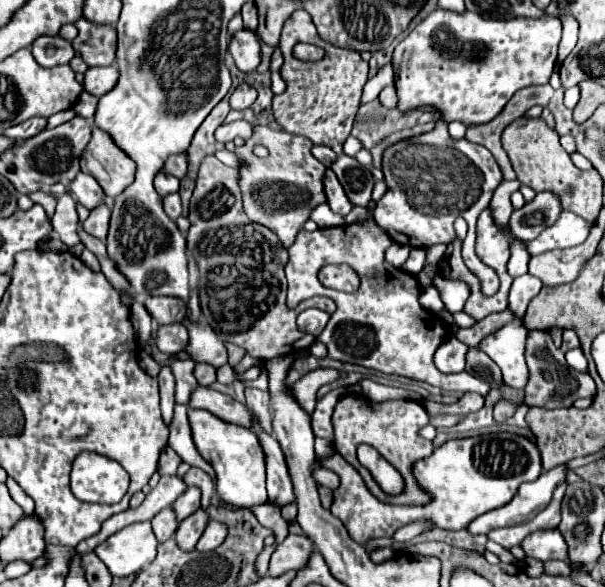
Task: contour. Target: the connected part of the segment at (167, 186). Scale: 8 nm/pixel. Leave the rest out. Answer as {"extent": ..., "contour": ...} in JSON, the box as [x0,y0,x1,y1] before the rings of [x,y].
{"extent":[155,173,179,197],"contour":[[[157,173],[157,177],[155,177],[155,189],[157,189],[157,193],[163,197],[163,195],[169,195],[169,193],[175,193],[177,189],[179,189],[179,179],[177,177],[169,177],[167,173]]]}

